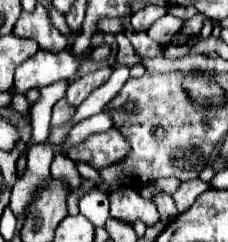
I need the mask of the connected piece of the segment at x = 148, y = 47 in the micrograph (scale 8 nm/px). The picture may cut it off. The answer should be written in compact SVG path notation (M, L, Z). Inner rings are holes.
M130 16L121 18L125 35L130 39L130 43L134 45L134 49L138 51L138 55L142 57L162 57L164 55L164 45L152 41L146 32L135 32L130 24Z

